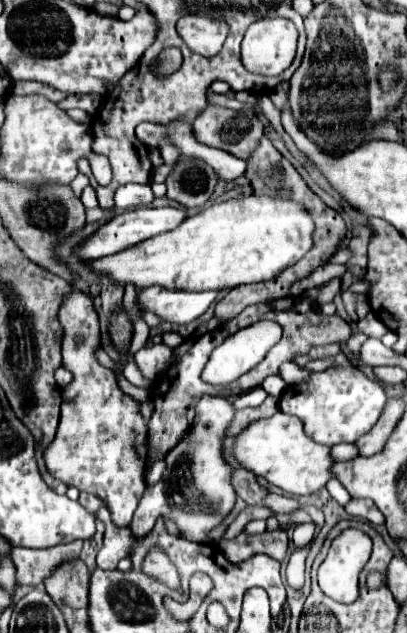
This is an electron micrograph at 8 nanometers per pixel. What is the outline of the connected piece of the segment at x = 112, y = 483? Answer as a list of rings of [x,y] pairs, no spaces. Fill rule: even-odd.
[[[72,288],[70,296],[66,298],[68,300],[64,300],[60,308],[60,322],[64,326],[62,366],[70,370],[74,378],[66,388],[62,388],[62,418],[56,438],[44,450],[44,462],[54,478],[66,482],[68,486],[76,486],[78,490],[98,496],[110,510],[112,524],[124,528],[130,526],[138,502],[144,490],[148,488],[144,480],[144,472],[148,464],[148,420],[140,412],[140,402],[136,402],[132,396],[120,390],[116,372],[98,364],[96,350],[100,350],[100,328],[98,328],[98,316],[92,308],[92,300],[76,288]]]

